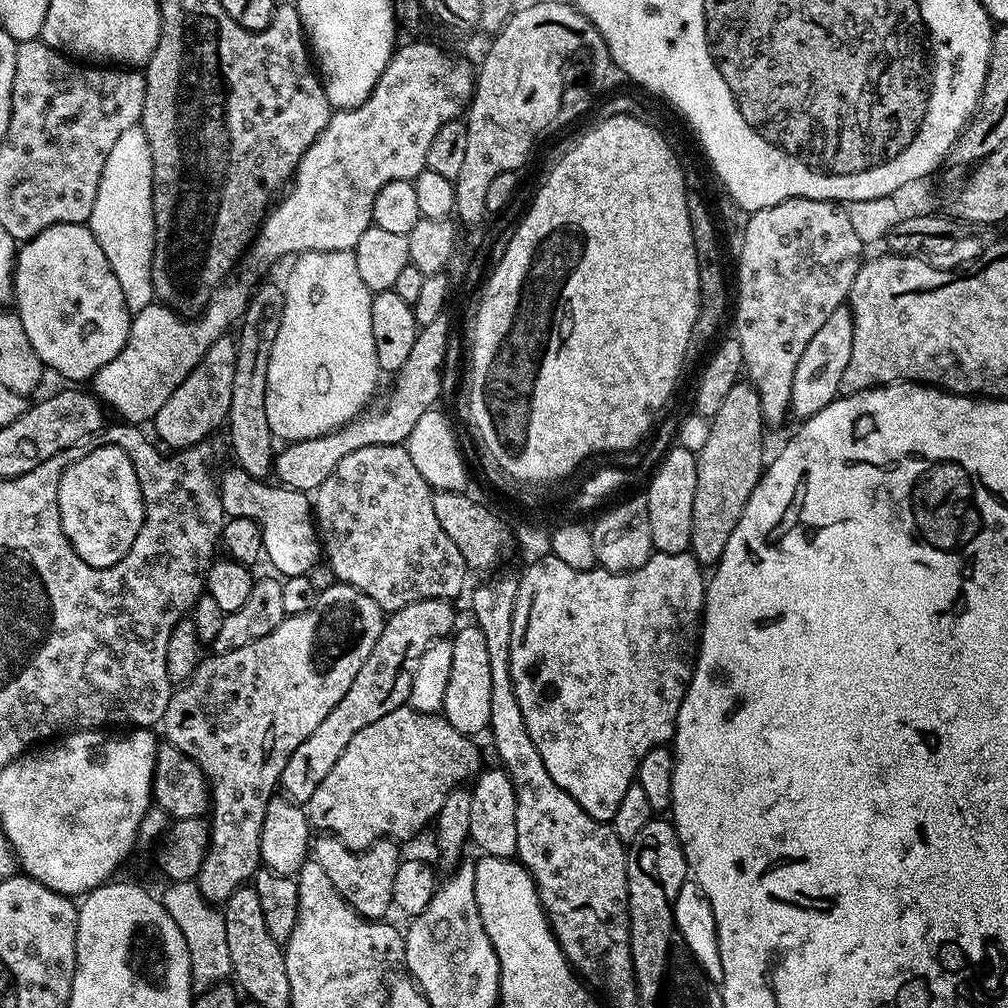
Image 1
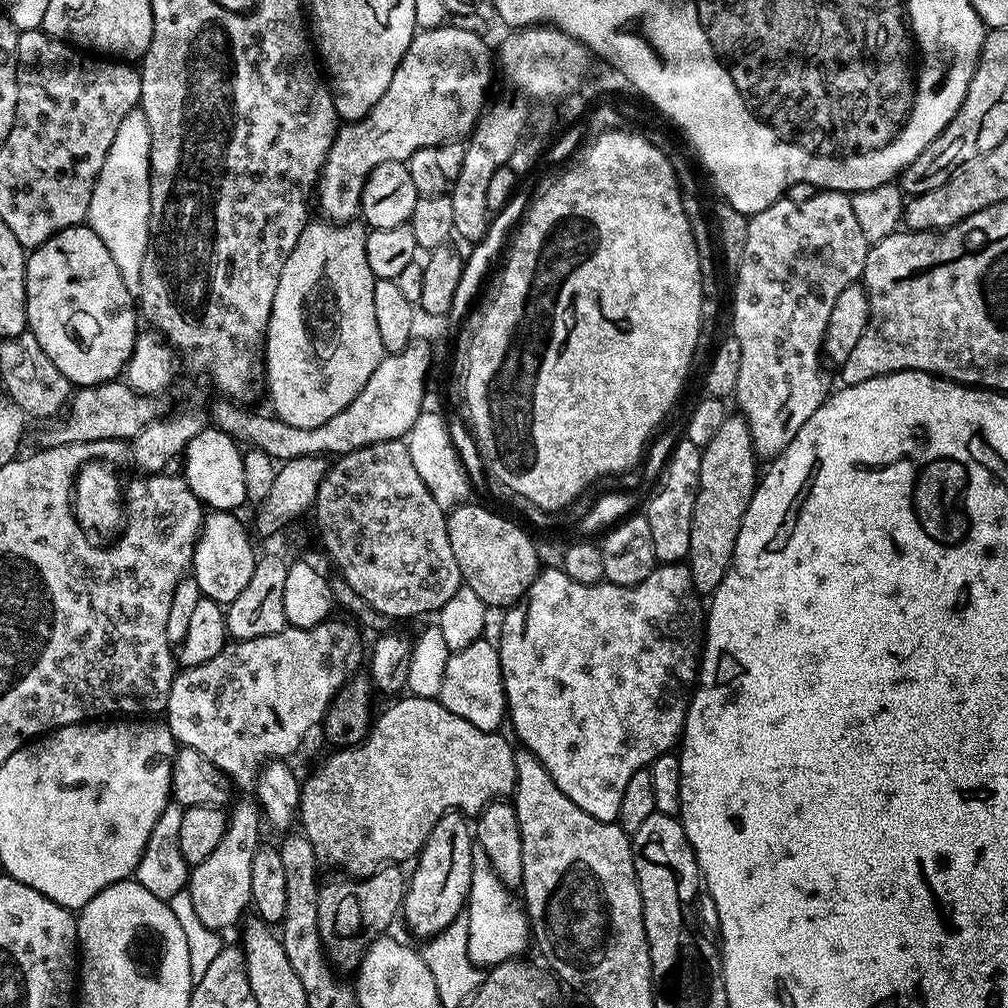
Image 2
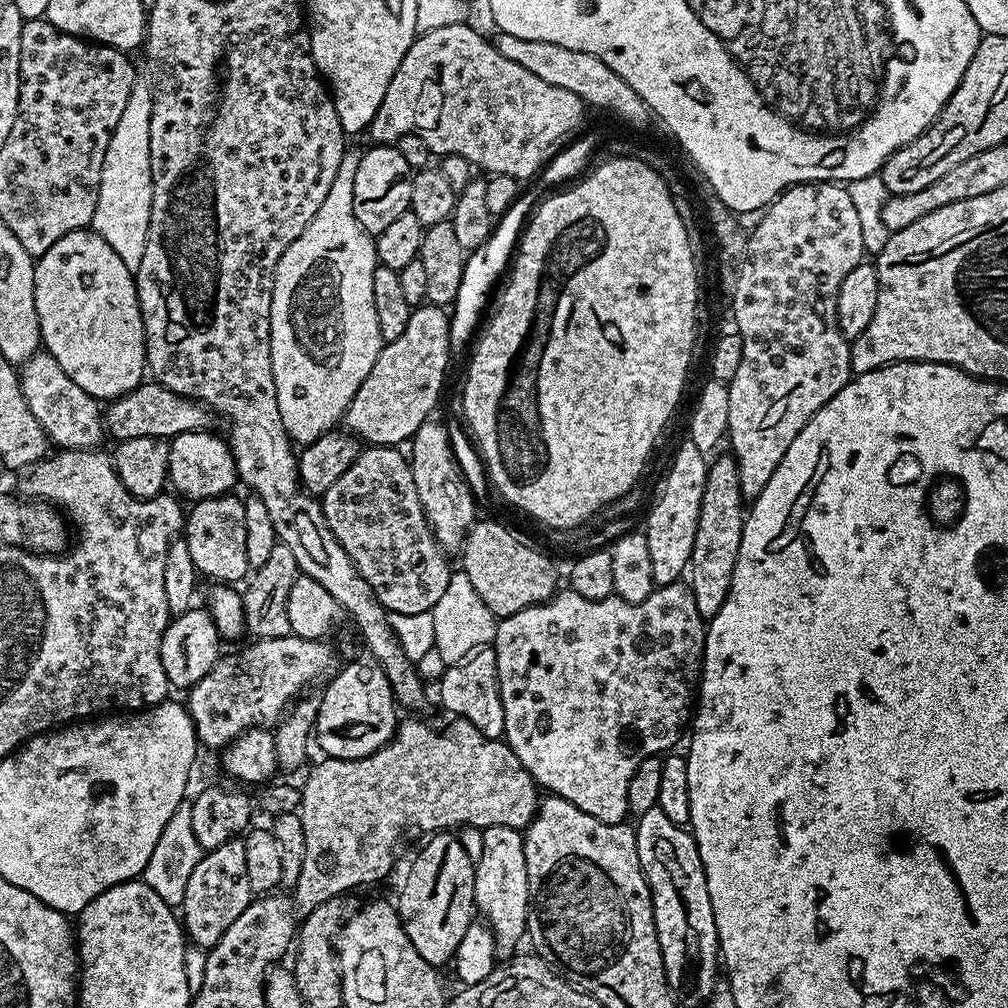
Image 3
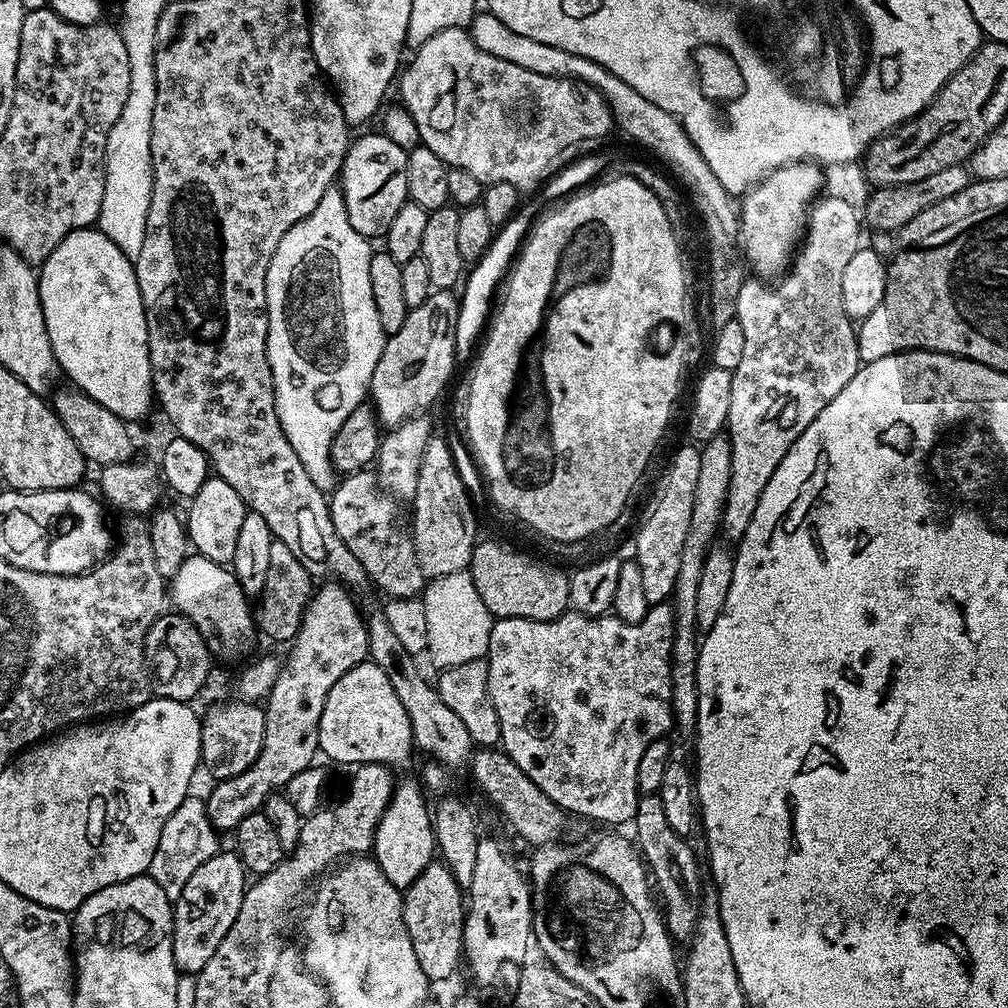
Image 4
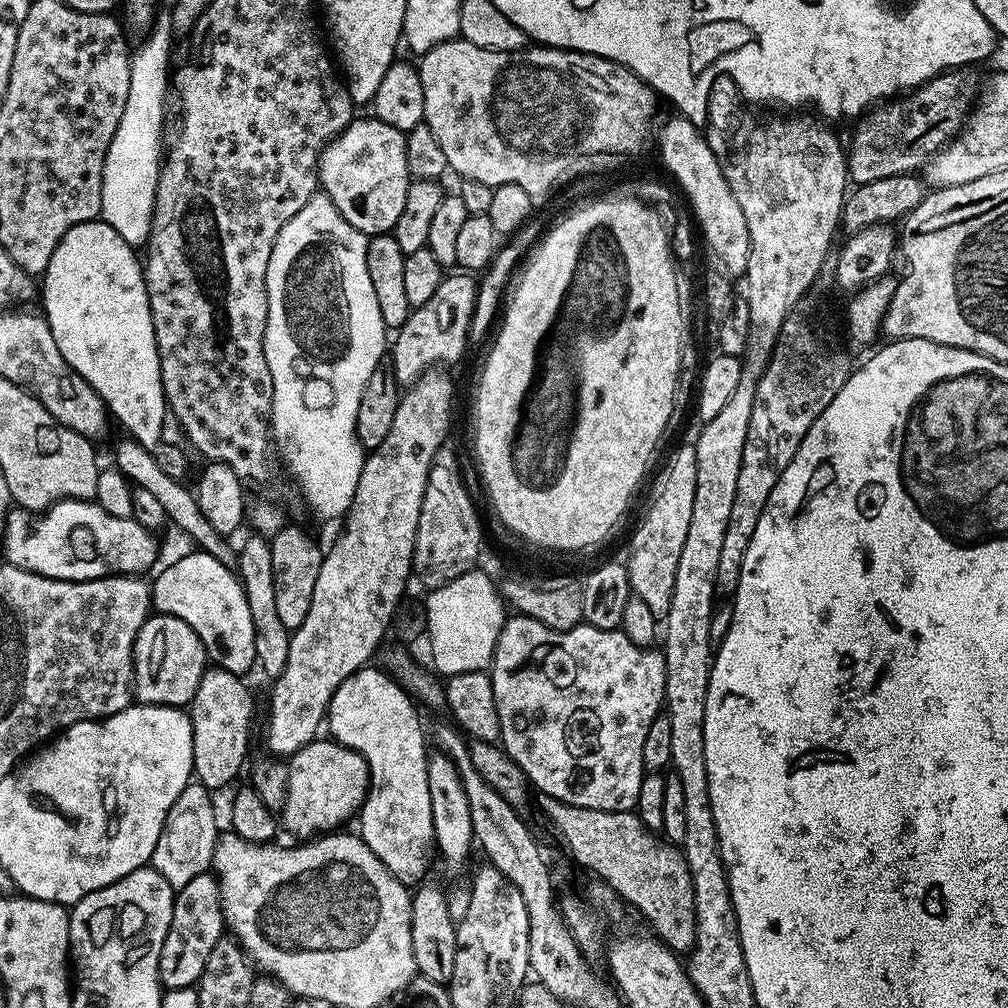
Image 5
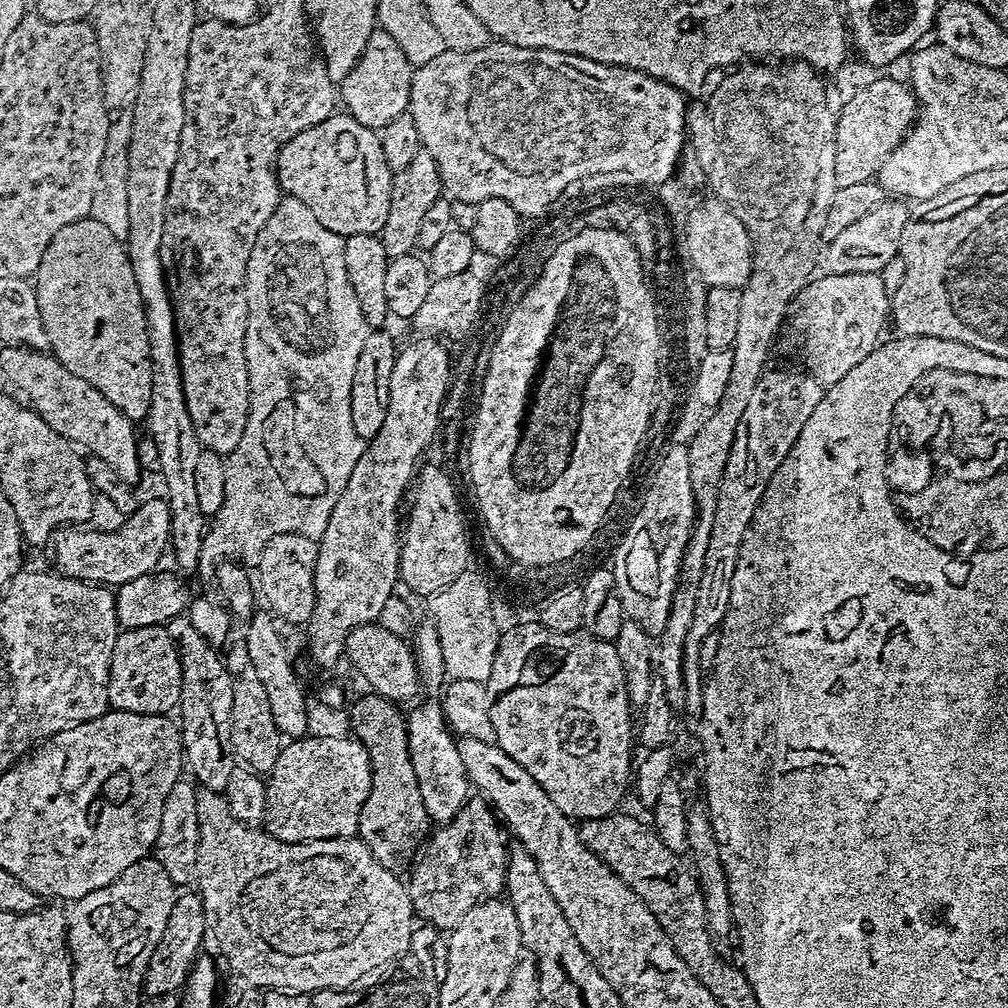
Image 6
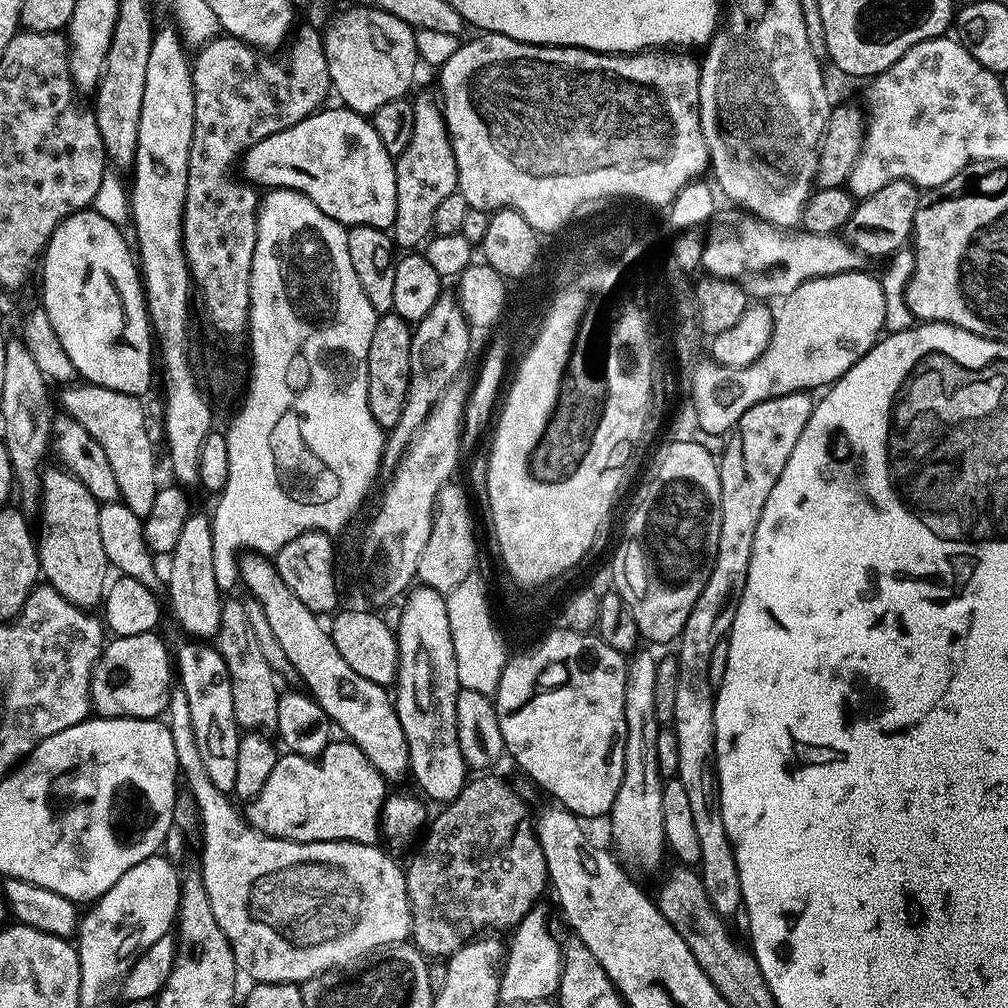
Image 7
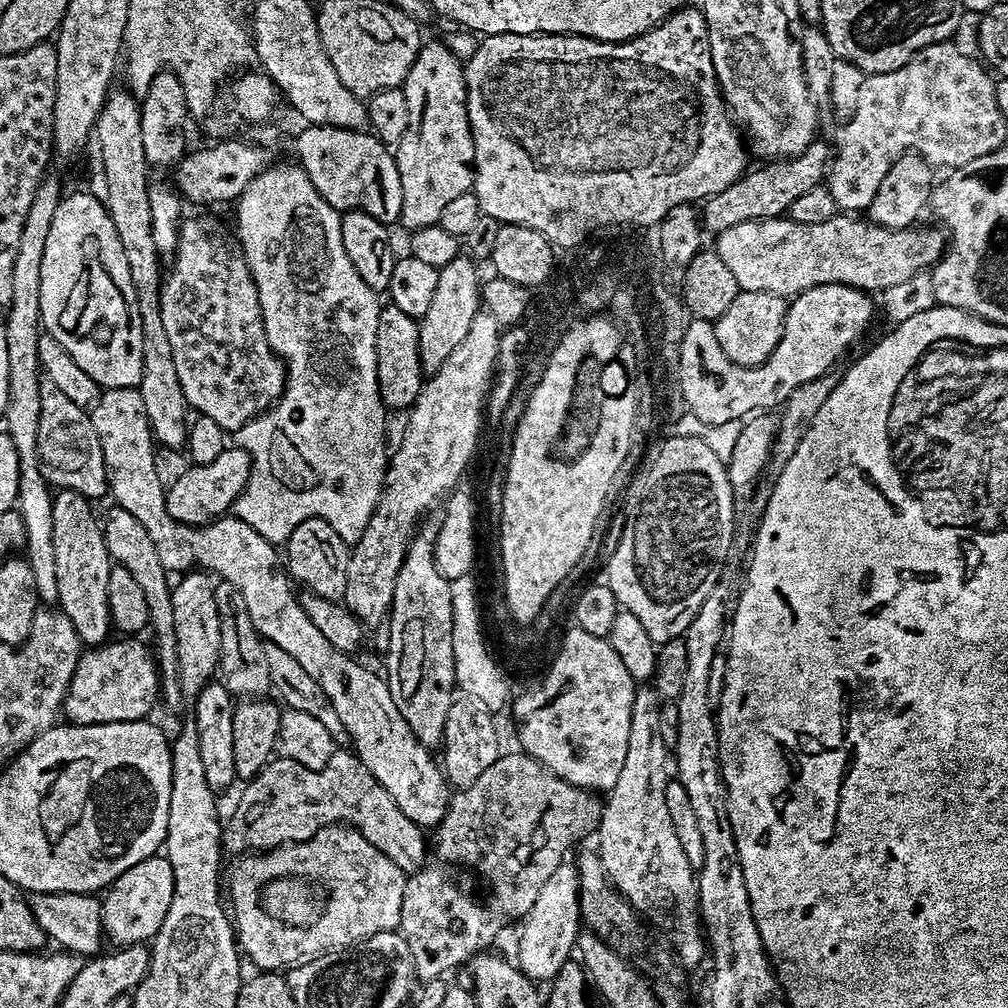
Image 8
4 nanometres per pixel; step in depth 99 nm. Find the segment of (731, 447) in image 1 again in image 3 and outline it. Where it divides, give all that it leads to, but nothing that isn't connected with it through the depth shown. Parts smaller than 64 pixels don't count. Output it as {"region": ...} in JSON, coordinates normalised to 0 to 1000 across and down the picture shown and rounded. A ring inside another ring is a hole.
{"region":[[[725,450],[713,452],[702,462],[696,506],[692,510],[692,530],[688,530],[688,546],[681,568],[682,578],[688,589],[688,601],[692,601],[692,609],[700,617],[710,611],[712,605],[716,605],[716,597],[720,597],[720,589],[728,573],[728,558],[732,558],[732,542],[736,542],[740,511],[734,491],[730,453]]]}

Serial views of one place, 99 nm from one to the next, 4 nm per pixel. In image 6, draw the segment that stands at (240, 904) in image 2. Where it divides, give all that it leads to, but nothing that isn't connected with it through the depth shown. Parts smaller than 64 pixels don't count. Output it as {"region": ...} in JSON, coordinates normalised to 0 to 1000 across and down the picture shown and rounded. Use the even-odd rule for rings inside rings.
{"region":[[[187,883],[176,888],[175,897],[167,912],[161,935],[153,942],[147,955],[147,965],[143,968],[142,983],[147,988],[169,988],[178,985],[187,975],[187,967],[192,954],[200,947],[198,940],[202,937],[202,928],[208,925],[208,909],[204,904],[201,892],[193,884]],[[194,888],[194,889],[193,889]]]}

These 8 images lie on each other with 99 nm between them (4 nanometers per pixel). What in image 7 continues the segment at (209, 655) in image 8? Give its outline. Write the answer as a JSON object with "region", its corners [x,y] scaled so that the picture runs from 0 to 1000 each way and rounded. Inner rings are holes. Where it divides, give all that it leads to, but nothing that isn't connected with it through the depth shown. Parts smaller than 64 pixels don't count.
{"region":[[[188,511],[170,549],[167,589],[171,605],[183,626],[194,635],[210,635],[218,626],[220,590],[216,585],[216,562],[211,550],[210,523],[202,511]]]}

